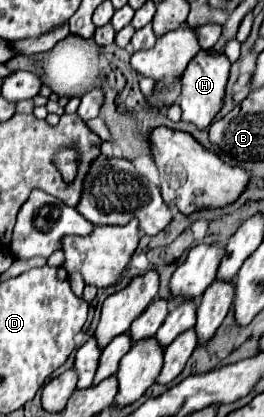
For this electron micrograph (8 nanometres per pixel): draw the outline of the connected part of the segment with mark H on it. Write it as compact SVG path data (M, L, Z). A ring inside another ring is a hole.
M201 50L197 54L197 58L193 58L193 62L189 62L185 74L183 74L183 90L179 96L179 106L183 110L183 120L195 124L199 130L205 130L213 118L219 114L221 106L223 106L223 98L225 98L225 86L227 86L227 78L229 78L229 60L223 54L221 58L213 58L209 56L207 50Z

